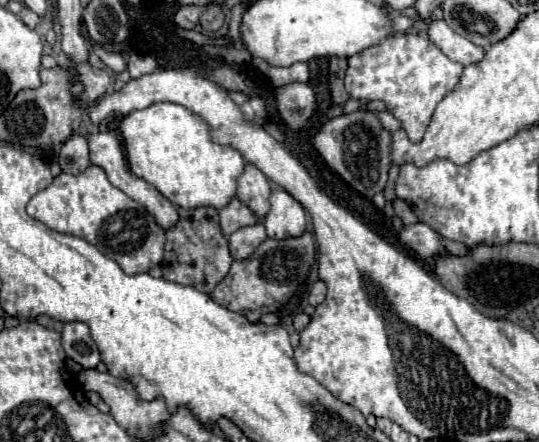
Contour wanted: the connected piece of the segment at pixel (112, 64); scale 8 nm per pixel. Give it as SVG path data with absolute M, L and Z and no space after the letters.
M95 45L95 53L101 57L101 61L109 67L109 69L113 69L115 73L121 73L123 69L125 69L125 65L123 65L123 57L119 55L119 53L107 53L103 47L99 47L99 45Z

